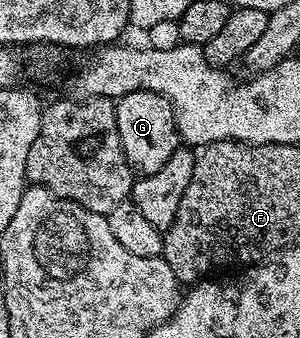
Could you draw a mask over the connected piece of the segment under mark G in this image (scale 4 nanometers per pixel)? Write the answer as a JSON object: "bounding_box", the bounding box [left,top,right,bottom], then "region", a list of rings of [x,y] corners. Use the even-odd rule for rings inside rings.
{"bounding_box":[115,90,179,176],"region":[[[146,90],[131,92],[116,99],[115,105],[119,144],[123,144],[123,156],[127,158],[127,164],[133,169],[134,175],[144,176],[159,172],[161,165],[171,157],[171,152],[175,152],[179,145],[173,105],[163,100],[163,96]]]}

